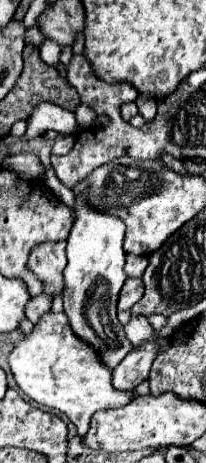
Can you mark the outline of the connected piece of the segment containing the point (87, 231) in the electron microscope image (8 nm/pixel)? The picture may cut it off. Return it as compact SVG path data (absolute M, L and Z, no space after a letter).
M75 194L75 222L71 228L71 234L67 238L67 268L63 270L65 276L65 292L63 292L63 306L65 314L69 318L69 324L73 332L95 346L95 350L101 354L101 360L113 370L129 352L131 344L125 338L123 326L117 322L117 298L121 292L123 282L127 280L123 266L125 266L125 250L123 250L123 236L125 236L125 224L117 216L107 216L99 212L97 208L91 208L87 194Z

